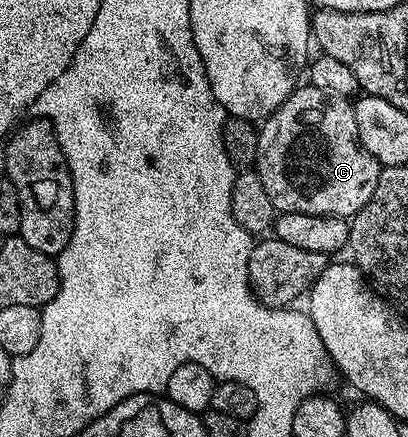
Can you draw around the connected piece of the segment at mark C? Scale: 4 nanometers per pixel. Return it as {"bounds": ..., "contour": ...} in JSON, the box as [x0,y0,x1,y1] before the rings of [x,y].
{"bounds":[253,85,381,217],"contour":[[[299,85],[272,115],[262,120],[253,170],[259,175],[276,212],[353,217],[365,206],[369,197],[373,197],[381,168],[361,145],[354,106],[336,95],[321,93],[321,89],[316,87]]]}

